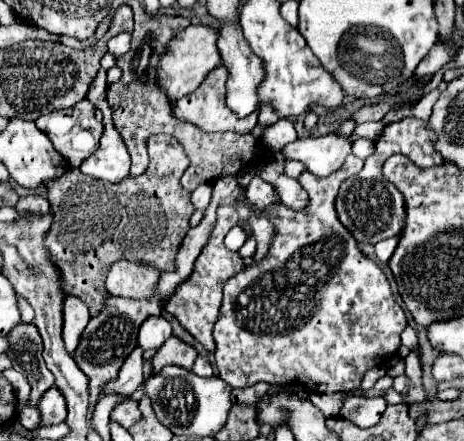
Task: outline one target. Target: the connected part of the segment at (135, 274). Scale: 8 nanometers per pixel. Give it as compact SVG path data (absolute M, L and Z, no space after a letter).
M118 262L110 268L106 286L108 292L114 292L114 296L124 296L124 298L146 298L154 284L158 282L160 270L154 268L144 268L142 264L132 264L132 262Z

